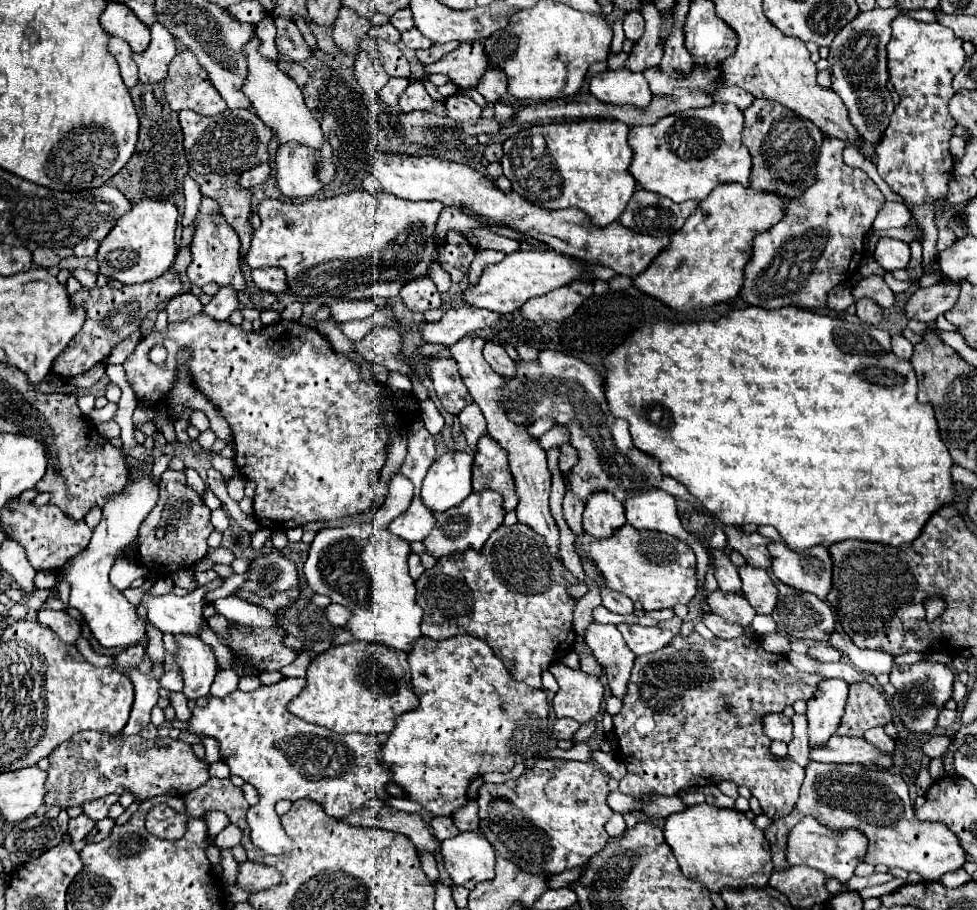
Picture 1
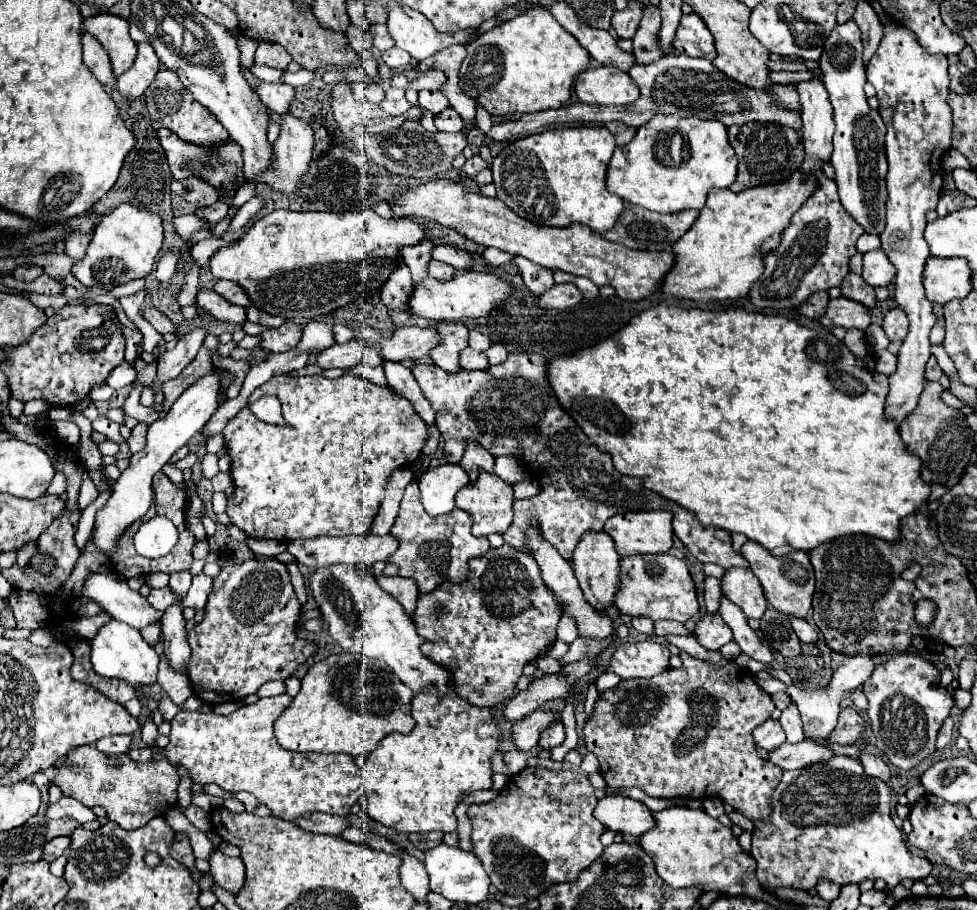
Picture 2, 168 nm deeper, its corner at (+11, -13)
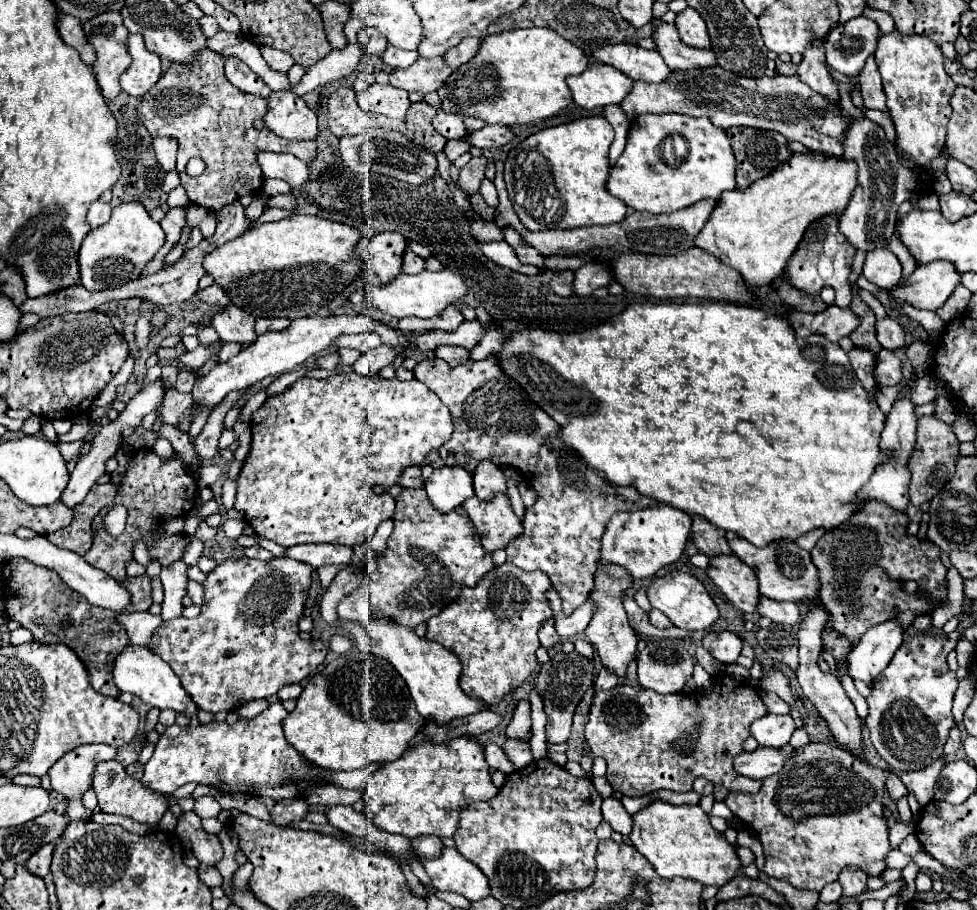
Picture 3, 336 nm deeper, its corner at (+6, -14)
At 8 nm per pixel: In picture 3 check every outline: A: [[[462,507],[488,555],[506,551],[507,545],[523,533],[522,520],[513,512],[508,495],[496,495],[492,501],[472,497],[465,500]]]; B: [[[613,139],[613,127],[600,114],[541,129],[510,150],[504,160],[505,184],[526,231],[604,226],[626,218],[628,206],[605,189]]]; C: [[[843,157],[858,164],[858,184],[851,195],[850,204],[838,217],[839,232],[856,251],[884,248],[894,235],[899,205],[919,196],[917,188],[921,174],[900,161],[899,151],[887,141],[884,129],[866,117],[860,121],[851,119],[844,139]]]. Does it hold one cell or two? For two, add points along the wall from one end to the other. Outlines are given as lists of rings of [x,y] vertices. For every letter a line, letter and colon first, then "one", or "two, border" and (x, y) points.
A: one
B: one
C: one

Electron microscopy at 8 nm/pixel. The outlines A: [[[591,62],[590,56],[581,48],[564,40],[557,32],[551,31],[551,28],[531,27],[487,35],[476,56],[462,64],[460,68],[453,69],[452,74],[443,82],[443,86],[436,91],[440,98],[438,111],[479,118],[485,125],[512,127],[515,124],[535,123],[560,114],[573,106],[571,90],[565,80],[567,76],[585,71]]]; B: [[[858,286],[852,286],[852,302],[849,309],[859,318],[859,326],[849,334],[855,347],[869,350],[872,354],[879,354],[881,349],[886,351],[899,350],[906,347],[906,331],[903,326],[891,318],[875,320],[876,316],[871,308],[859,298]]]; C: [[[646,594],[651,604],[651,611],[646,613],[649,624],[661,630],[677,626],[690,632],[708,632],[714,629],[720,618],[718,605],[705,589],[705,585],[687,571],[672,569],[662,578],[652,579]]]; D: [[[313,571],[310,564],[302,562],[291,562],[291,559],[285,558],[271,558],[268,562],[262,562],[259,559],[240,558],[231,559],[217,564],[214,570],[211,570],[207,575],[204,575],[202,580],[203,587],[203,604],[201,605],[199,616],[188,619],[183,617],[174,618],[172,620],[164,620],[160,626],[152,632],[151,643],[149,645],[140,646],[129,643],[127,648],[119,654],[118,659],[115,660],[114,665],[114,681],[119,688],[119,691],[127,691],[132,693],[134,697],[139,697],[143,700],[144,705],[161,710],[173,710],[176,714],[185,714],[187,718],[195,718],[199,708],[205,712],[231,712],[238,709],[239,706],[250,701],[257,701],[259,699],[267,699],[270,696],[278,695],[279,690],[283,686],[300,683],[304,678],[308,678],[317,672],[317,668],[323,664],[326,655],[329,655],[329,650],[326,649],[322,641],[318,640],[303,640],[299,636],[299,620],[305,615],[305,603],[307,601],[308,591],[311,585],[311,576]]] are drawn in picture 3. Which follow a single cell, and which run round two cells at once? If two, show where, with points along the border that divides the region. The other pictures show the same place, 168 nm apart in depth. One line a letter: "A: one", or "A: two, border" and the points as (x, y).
A: one
B: two, border (876, 320), (875, 336), (882, 348)
C: two, border (651, 607), (658, 609), (673, 625)
D: two, border (145, 647), (158, 655), (168, 665), (178, 678), (184, 691), (198, 708)

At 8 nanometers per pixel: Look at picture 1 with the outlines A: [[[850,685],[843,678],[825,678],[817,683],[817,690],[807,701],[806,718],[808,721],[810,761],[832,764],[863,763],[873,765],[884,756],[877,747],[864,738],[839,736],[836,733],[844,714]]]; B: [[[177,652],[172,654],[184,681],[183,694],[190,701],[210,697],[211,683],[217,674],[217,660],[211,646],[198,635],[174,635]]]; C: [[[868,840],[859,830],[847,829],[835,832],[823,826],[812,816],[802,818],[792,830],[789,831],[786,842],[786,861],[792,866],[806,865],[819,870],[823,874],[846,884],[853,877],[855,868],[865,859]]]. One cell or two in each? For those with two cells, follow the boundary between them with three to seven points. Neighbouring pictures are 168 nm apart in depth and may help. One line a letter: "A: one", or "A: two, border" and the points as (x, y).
A: two, border (836, 733), (823, 744), (810, 749)
B: one
C: one

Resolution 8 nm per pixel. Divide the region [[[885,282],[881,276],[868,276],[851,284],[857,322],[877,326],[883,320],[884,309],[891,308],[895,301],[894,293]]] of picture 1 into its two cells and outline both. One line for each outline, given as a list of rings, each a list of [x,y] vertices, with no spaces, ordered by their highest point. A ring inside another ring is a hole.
[[[868,276],[868,278],[863,278],[855,285],[851,284],[851,295],[855,302],[862,298],[870,298],[882,309],[891,308],[895,301],[895,296],[885,282],[881,276]]]
[[[870,298],[857,300],[855,307],[857,309],[854,318],[857,322],[877,326],[883,320],[884,309],[880,308],[879,305]]]

